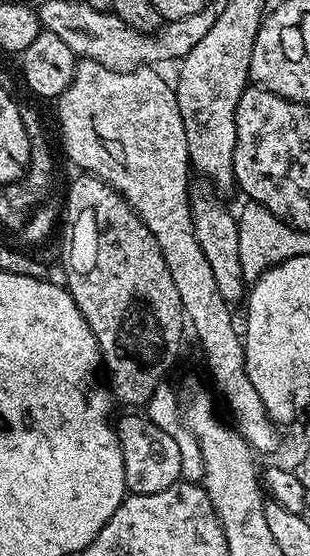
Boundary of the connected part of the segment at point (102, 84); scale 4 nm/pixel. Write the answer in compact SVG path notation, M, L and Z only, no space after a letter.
M78 60L77 70L67 91L63 91L55 101L57 121L61 124L61 141L65 144L66 155L81 168L78 170L82 174L106 181L137 212L147 231L155 235L155 243L159 243L159 251L163 251L163 263L167 263L167 271L171 271L171 280L179 291L181 311L201 340L209 377L217 384L216 392L219 397L221 392L220 400L223 405L225 400L225 405L229 408L228 420L237 434L258 454L273 453L281 445L281 437L277 434L278 426L269 416L267 407L263 407L259 391L251 387L251 379L245 374L245 343L242 334L238 326L237 329L233 326L230 302L219 295L211 263L207 263L207 255L203 255L203 247L199 247L199 239L195 239L195 225L189 210L191 166L187 151L187 131L183 131L183 115L179 115L177 90L170 82L168 85L157 72L153 67L110 69L97 61Z

